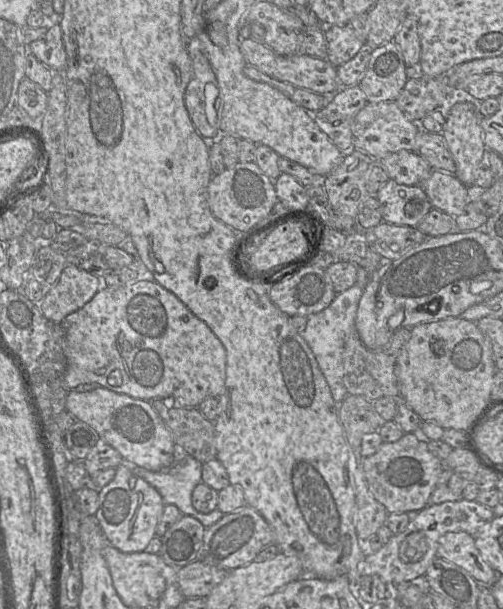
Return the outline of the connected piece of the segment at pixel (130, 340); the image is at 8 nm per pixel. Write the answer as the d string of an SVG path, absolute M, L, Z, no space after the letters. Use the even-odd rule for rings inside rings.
M136 279L123 286L103 286L95 296L82 308L68 315L61 323L64 330L64 352L66 371L63 385L73 390L79 385L98 383L111 391L127 394L133 398L153 401L154 399L171 399L172 405L185 408L198 408L207 397L219 397L225 389L226 381L226 350L209 326L196 315L171 291L165 289L154 280Z

